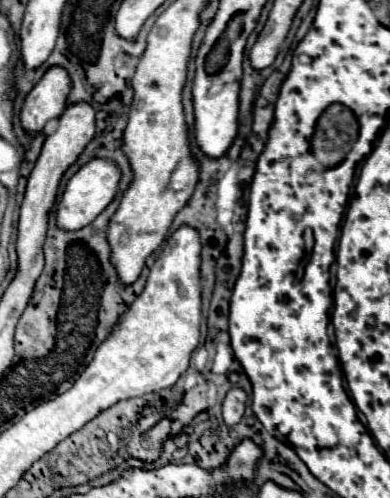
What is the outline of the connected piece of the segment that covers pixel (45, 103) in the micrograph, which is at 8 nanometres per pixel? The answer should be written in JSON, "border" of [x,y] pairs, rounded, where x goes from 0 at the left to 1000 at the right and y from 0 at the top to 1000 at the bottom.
{"border":[[[136,133],[69,189],[54,221],[54,253],[69,269],[105,269],[121,241],[151,237],[167,221],[172,185],[182,181],[182,161],[172,141]]]}

